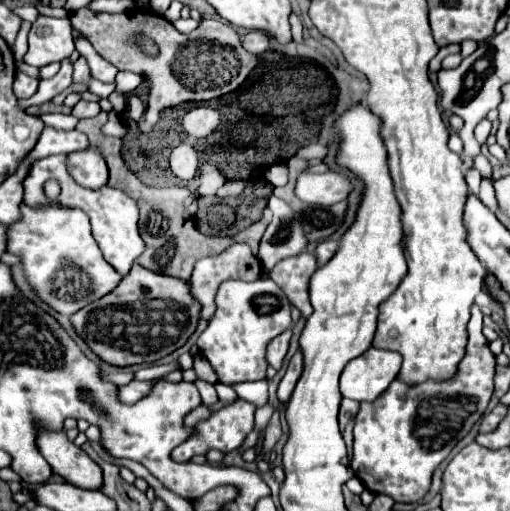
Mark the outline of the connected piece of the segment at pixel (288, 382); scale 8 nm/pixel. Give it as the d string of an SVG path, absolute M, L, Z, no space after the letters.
M297 352L291 358L289 368L287 368L287 372L285 372L285 376L283 376L281 384L279 384L279 390L277 390L277 398L279 398L281 404L287 404L287 400L291 398L293 388L295 388L299 376L301 376L301 370L303 370L303 356L301 356L301 352Z

